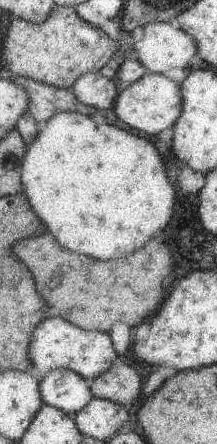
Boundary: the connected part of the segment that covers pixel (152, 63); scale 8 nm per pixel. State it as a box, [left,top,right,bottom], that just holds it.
[134,22,199,74]

